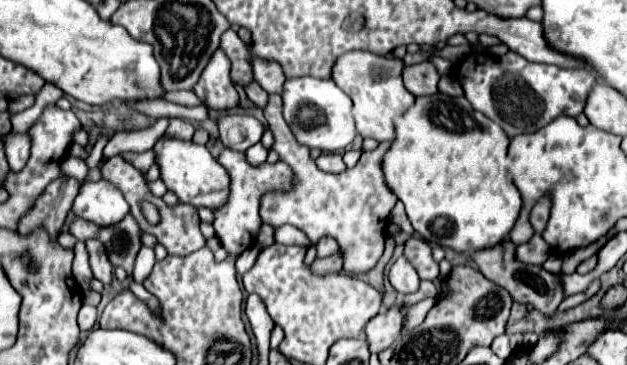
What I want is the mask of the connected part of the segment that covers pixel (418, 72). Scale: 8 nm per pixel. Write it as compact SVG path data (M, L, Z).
M419 62L403 68L403 84L413 96L435 94L439 82L439 72L433 62Z

